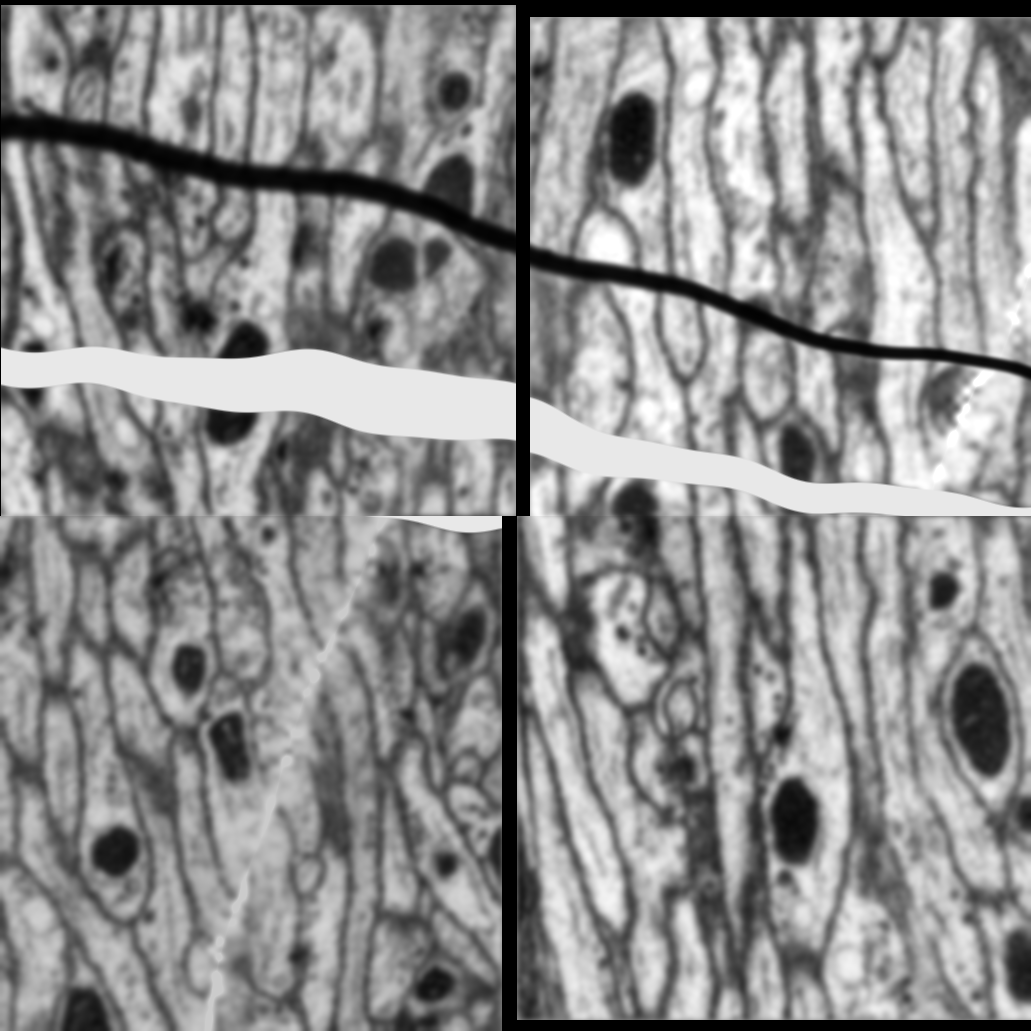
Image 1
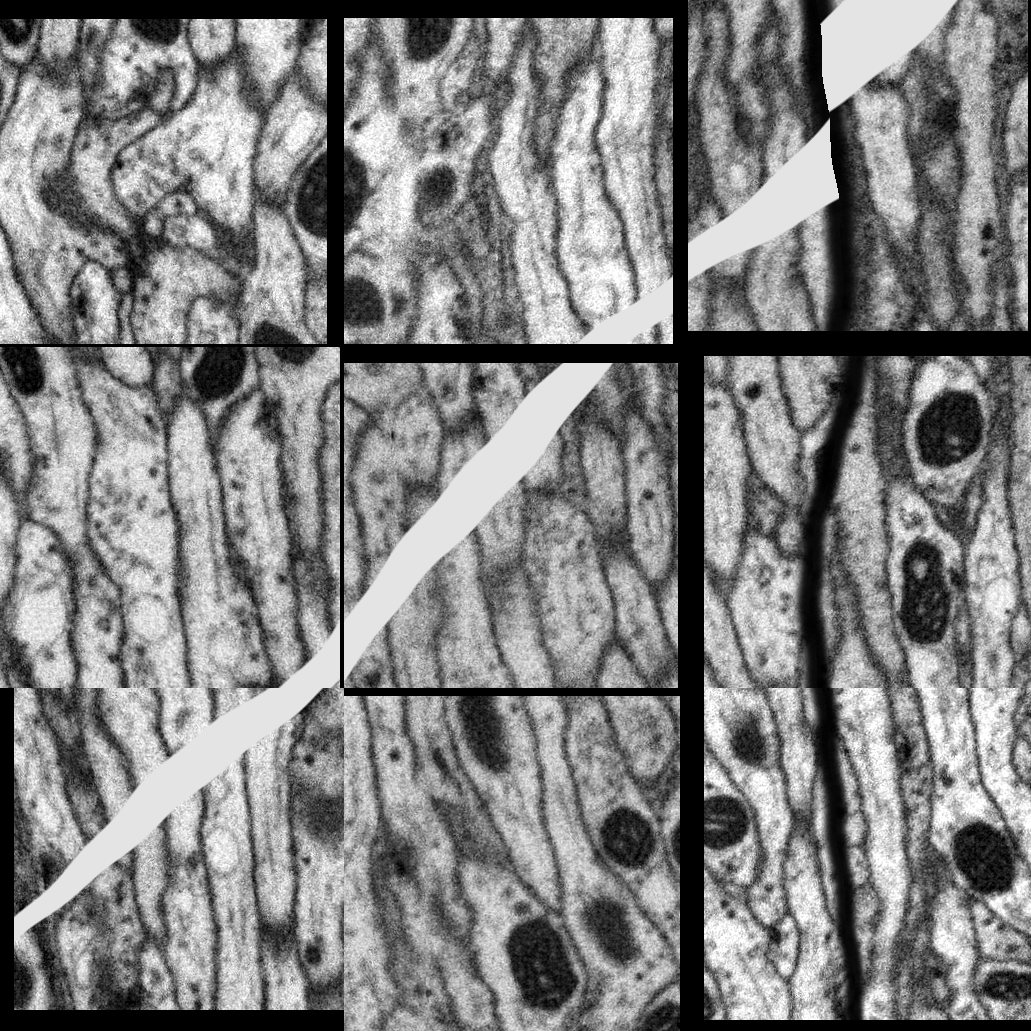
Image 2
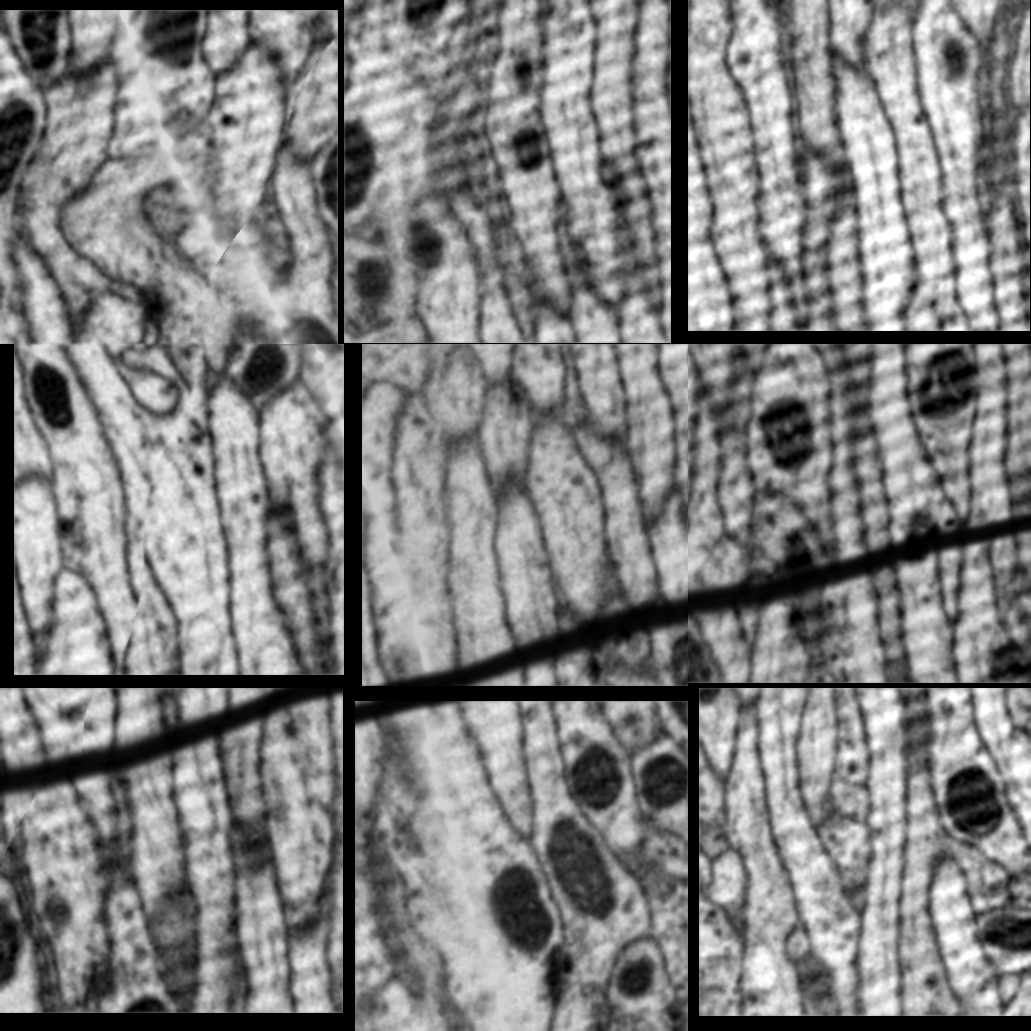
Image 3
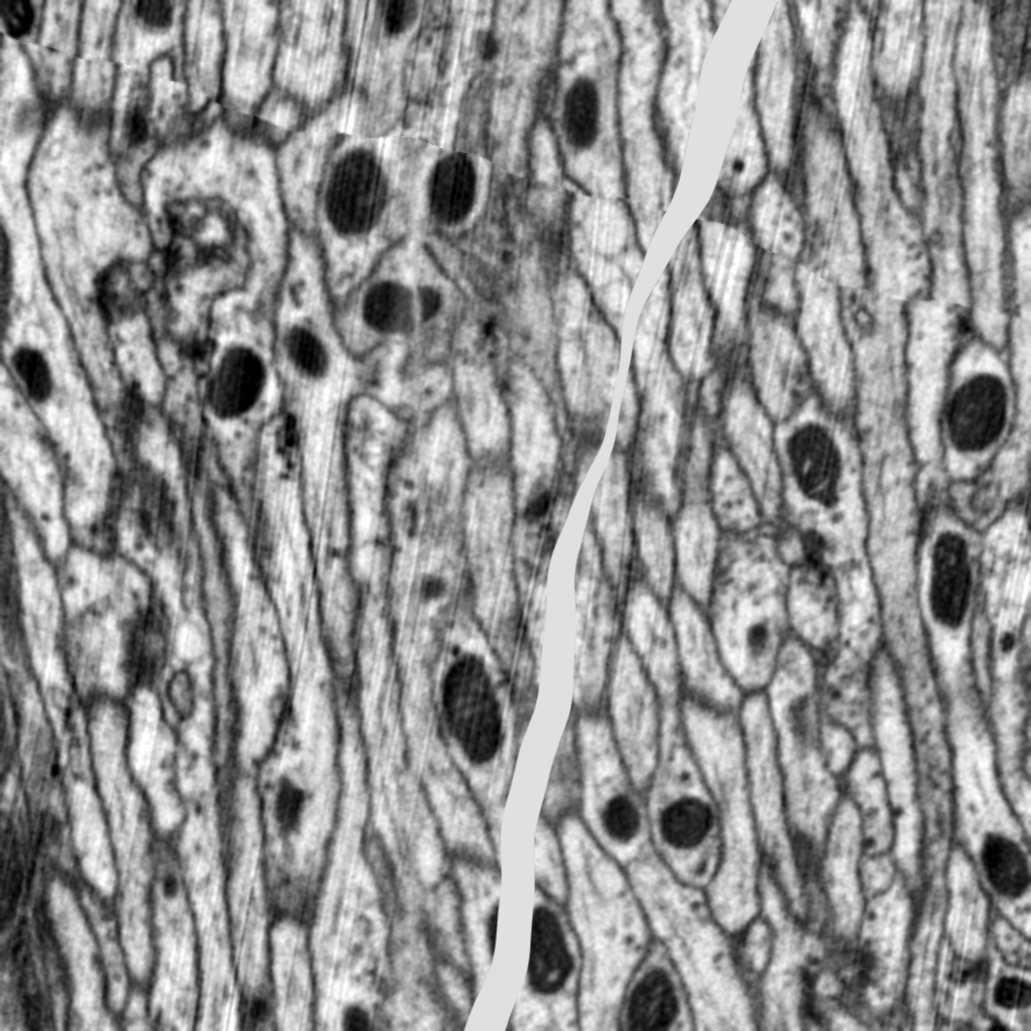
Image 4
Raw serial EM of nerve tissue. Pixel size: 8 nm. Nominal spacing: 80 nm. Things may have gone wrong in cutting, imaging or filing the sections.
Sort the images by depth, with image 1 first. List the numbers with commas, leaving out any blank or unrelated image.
1, 4, 2, 3

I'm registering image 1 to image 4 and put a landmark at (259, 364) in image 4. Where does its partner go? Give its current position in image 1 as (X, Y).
(265, 336)

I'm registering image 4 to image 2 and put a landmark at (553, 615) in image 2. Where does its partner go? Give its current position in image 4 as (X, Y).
(537, 586)

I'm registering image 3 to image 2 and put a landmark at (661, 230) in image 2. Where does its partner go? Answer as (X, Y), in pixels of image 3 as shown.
(653, 204)

